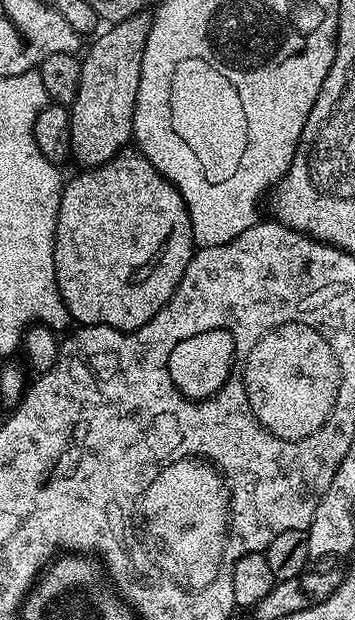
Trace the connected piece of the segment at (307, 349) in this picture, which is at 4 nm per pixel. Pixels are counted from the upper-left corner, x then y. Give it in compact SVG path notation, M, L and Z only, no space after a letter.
M270 326L260 336L248 344L246 350L235 352L234 376L246 386L246 392L250 392L248 402L254 402L250 409L251 415L258 422L263 422L262 430L276 438L276 440L300 440L300 438L280 438L280 436L302 436L310 430L314 430L328 410L332 408L332 402L338 392L338 366L330 352L330 348L324 344L324 340L308 326Z

